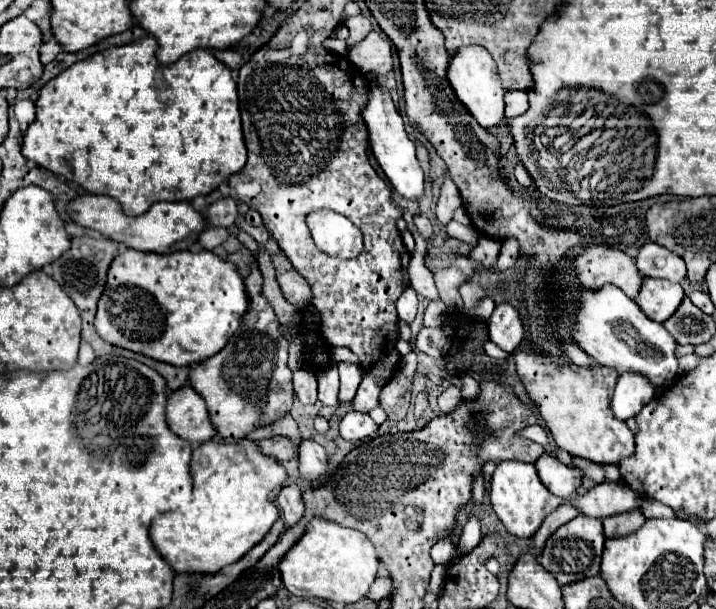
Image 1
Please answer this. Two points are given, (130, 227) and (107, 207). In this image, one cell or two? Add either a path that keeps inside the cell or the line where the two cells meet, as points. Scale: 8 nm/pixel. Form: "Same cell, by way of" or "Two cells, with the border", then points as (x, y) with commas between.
Same cell, by way of (118, 218)

